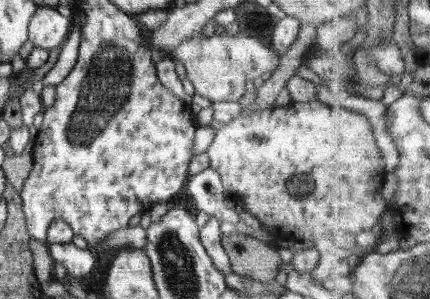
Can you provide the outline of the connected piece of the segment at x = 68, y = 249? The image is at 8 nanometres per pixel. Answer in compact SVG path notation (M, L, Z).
M55 243L48 245L53 262L63 265L79 281L94 271L96 258L89 249L81 250L74 243Z

